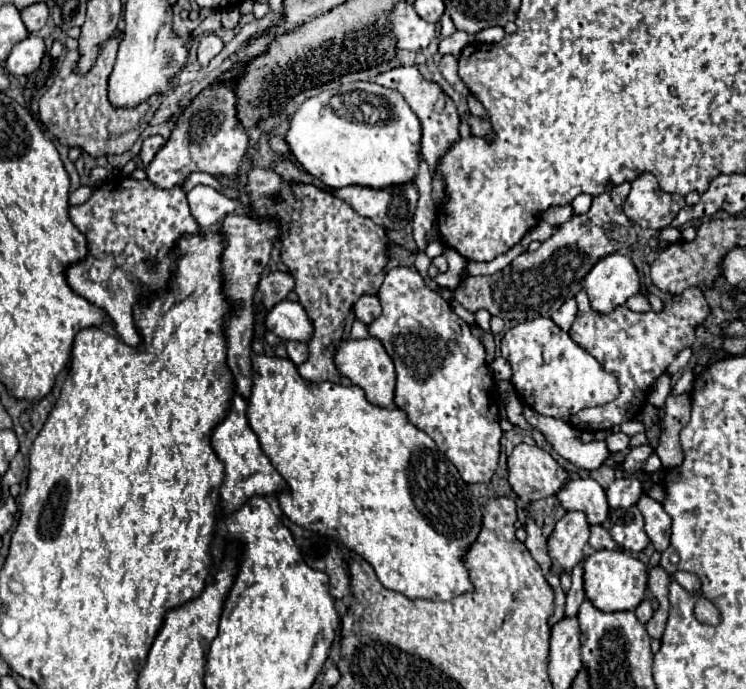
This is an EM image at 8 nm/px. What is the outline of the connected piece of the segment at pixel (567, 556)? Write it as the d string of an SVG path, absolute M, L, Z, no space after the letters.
M565 512L565 516L555 524L553 534L549 536L549 556L553 560L553 572L557 572L557 574L571 572L573 566L577 566L577 562L581 562L587 540L589 540L587 516L583 512Z

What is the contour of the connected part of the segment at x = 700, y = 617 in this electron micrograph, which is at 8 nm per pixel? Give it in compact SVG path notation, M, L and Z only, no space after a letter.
M700 596L694 608L694 614L698 621L716 626L720 622L720 613L715 605L703 596Z

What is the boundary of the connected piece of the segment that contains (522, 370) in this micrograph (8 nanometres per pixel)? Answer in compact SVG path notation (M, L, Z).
M535 318L507 330L501 340L501 356L511 364L511 384L523 406L543 416L569 422L575 412L587 406L607 404L619 396L617 378L605 372L601 364L575 344L551 318Z

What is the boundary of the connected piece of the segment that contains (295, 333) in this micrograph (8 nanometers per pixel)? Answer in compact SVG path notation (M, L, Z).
M283 300L271 310L265 318L265 326L283 342L309 342L309 338L313 336L313 322L307 310L299 302L291 300Z

